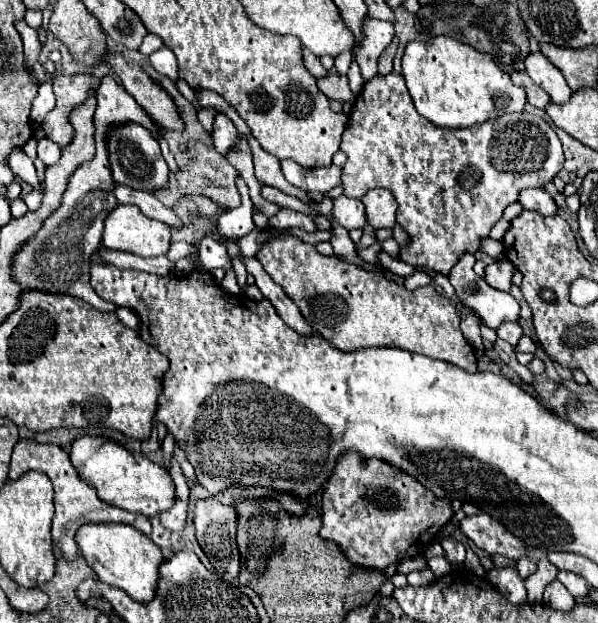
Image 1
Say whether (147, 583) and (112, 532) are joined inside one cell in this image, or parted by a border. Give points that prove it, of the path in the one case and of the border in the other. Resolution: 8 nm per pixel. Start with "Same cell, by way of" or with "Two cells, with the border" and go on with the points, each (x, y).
Same cell, by way of (137, 582)

